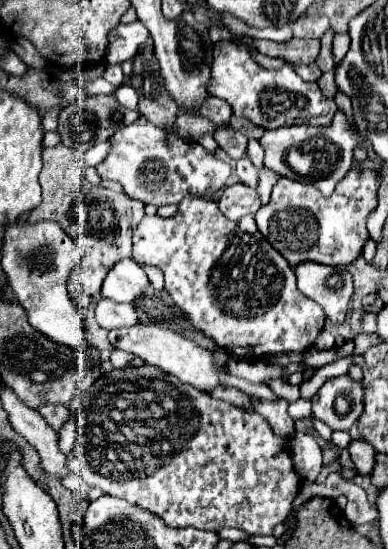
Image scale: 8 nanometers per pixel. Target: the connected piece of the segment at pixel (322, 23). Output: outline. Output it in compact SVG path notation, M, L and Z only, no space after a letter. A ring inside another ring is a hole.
M302 17L294 23L294 37L302 39L320 39L322 33L328 31L328 19L326 17Z

